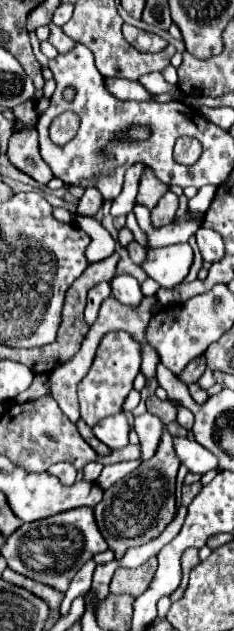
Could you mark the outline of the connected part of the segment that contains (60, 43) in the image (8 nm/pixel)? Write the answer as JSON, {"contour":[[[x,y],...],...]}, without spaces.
{"contour":[[[50,22],[48,28],[50,28],[50,38],[48,38],[48,40],[50,40],[60,52],[68,52],[68,50],[72,50],[74,40],[68,38],[68,36],[62,32],[62,28],[58,28],[54,22]]]}

